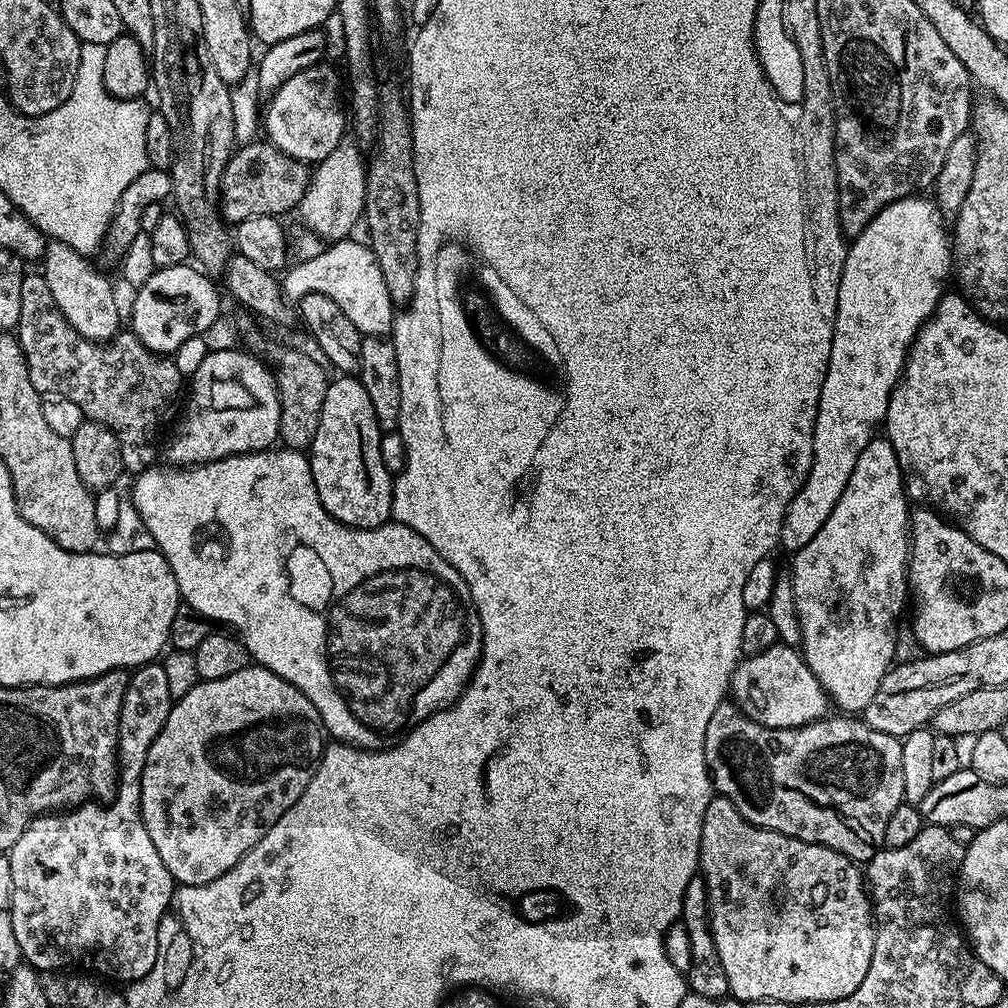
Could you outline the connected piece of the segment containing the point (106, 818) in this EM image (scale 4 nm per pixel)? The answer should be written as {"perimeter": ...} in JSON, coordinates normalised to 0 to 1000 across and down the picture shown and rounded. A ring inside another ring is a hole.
{"perimeter":[[[159,657],[141,659],[134,664],[127,673],[117,716],[119,741],[114,794],[88,796],[70,804],[38,810],[29,815],[22,831],[18,831],[7,846],[14,874],[10,902],[14,931],[18,931],[24,952],[33,960],[83,961],[111,974],[130,974],[151,967],[153,954],[159,951],[159,916],[171,893],[173,874],[165,859],[161,859],[161,851],[157,851],[157,843],[153,843],[153,835],[149,835],[143,818],[139,807],[139,773],[145,760],[145,748],[149,740],[153,740],[153,732],[157,732],[161,720],[165,720],[172,697]]]}

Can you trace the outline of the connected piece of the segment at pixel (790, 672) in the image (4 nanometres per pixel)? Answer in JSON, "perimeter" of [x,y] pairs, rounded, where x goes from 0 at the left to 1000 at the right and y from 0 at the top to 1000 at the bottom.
{"perimeter":[[[771,638],[756,649],[738,651],[724,680],[725,693],[738,709],[761,722],[791,722],[818,713],[823,695],[817,682],[789,642]]]}

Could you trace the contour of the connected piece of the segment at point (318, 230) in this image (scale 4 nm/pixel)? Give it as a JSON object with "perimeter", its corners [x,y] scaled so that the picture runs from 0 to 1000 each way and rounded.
{"perimeter":[[[342,133],[323,153],[323,157],[313,164],[306,180],[304,192],[296,203],[298,218],[313,234],[318,234],[321,240],[340,238],[350,233],[349,225],[357,222],[362,213],[364,166],[363,154],[358,140]]]}

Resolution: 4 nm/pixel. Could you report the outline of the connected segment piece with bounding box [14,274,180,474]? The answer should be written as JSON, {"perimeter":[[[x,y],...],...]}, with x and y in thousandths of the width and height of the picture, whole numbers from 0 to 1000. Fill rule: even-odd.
{"perimeter":[[[42,272],[25,273],[22,280],[22,304],[14,332],[22,343],[34,387],[49,394],[69,395],[69,399],[80,405],[83,414],[94,421],[104,421],[110,425],[119,439],[124,469],[138,470],[156,459],[155,432],[159,429],[159,420],[162,419],[167,404],[174,399],[175,392],[179,389],[179,365],[171,358],[174,356],[150,349],[129,327],[116,329],[109,339],[87,337],[77,331],[77,327],[65,319],[62,308],[58,308],[54,292],[50,292],[50,284],[46,284],[46,276]]]}

